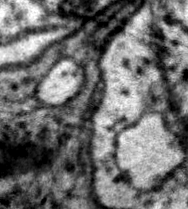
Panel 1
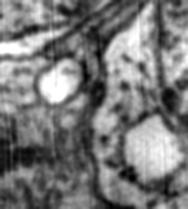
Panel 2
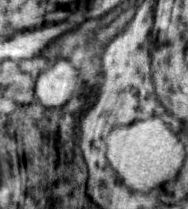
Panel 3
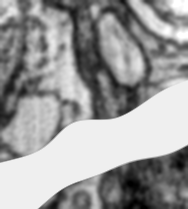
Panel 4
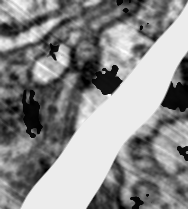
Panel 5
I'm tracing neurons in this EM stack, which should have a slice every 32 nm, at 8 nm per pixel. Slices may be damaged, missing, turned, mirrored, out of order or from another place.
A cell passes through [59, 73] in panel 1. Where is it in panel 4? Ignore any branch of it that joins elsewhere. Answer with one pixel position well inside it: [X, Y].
[126, 64]

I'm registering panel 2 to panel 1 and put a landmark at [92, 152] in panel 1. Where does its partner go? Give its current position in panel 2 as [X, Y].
[94, 152]

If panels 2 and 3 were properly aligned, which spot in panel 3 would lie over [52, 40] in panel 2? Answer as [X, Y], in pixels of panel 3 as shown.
[48, 39]

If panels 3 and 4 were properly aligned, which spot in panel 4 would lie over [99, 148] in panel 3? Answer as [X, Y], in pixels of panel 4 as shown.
[68, 110]

